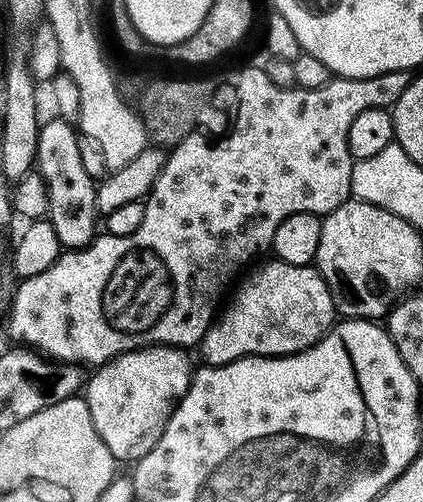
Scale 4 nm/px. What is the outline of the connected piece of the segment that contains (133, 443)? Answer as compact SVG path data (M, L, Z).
M141 346L91 371L92 379L83 387L82 397L88 403L98 436L102 436L117 463L135 464L158 444L176 403L192 383L194 365L188 354L179 346Z

